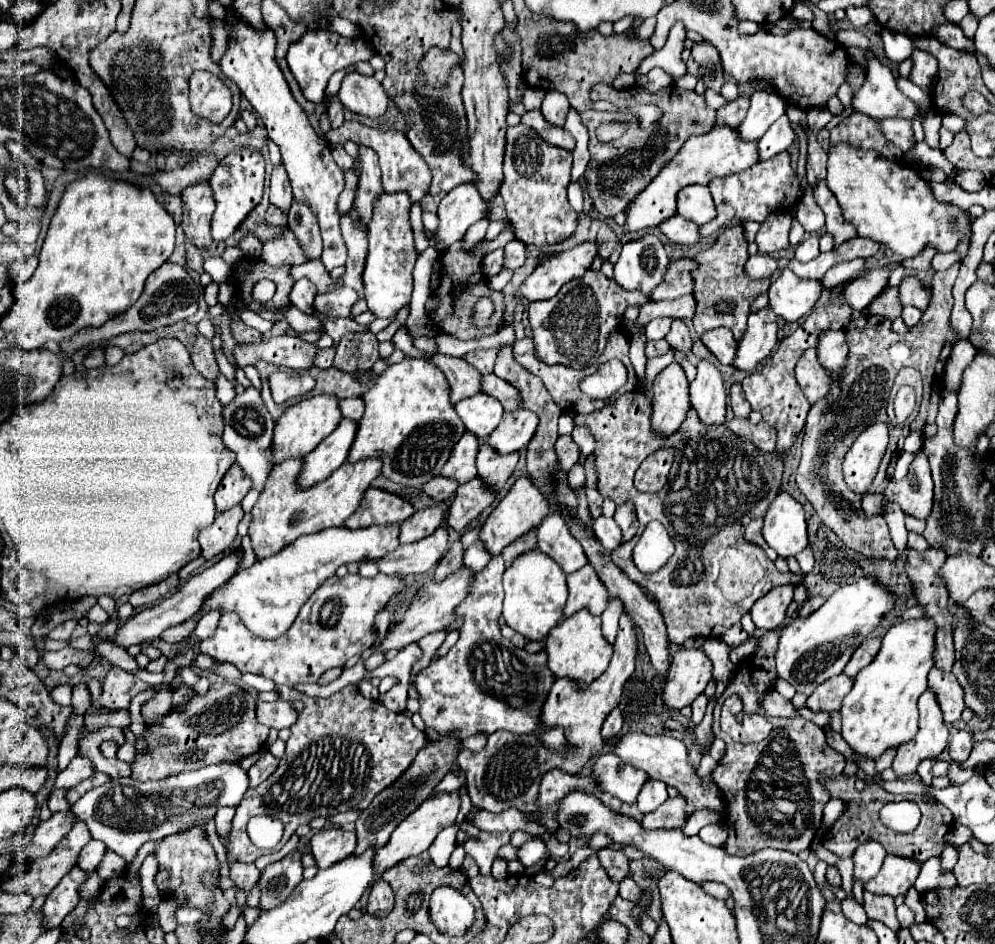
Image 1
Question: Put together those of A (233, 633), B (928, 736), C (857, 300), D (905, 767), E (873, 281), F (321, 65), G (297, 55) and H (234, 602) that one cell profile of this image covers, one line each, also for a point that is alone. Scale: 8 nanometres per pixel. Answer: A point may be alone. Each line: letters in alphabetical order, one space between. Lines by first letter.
A
B D
C E
F G
H

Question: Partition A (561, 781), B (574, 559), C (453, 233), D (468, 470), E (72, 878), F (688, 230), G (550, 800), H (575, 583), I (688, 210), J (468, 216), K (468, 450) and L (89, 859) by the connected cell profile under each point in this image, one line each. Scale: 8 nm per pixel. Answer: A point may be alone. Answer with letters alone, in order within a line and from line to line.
A G
B
C J
D K
E
F
H
I
L

